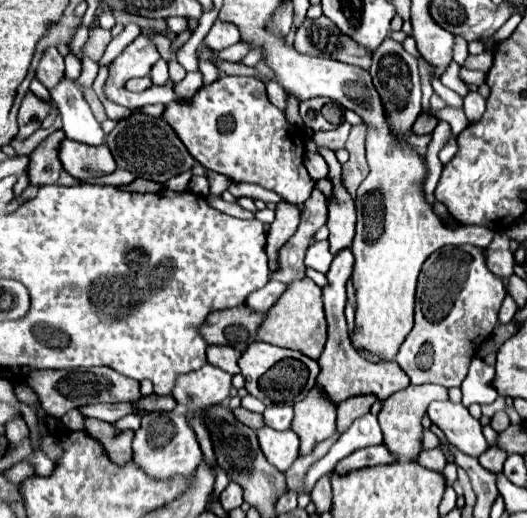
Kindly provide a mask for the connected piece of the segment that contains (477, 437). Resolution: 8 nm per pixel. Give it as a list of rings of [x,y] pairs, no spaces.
[[[450,400],[430,402],[426,414],[430,416],[432,424],[436,424],[458,450],[474,458],[486,452],[488,442],[482,436],[482,426],[476,418],[470,416],[466,406],[454,404]]]

